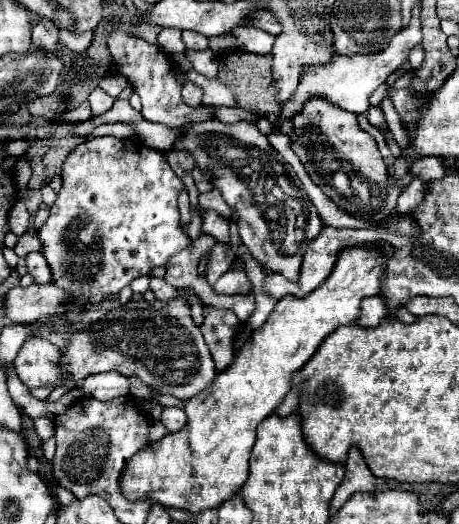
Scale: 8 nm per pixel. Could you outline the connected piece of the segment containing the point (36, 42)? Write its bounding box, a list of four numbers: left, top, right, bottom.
[33,19,57,51]

